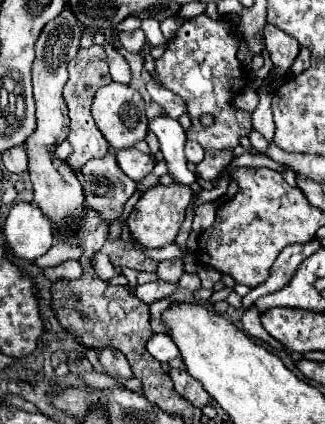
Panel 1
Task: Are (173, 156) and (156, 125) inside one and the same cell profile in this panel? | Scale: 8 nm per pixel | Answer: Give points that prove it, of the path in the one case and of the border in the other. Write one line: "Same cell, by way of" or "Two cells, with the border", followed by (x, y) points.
Same cell, by way of (169, 128)

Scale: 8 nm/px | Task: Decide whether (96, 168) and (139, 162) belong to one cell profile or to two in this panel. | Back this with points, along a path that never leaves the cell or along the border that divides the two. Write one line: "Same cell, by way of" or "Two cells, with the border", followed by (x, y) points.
Two cells, with the border (116, 151), (116, 159), (118, 165), (120, 166), (120, 169), (126, 175), (128, 175), (128, 177), (130, 177), (132, 181), (135, 181), (137, 184)

